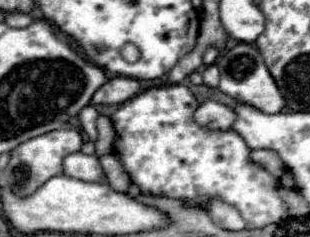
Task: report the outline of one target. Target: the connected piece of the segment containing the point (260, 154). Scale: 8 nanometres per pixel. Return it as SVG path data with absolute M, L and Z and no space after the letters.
M262 149L262 151L252 151L252 153L250 153L250 159L252 159L256 165L264 167L268 173L272 173L272 177L276 177L276 179L280 179L280 177L284 175L284 165L282 165L282 161L278 159L278 155L276 155L274 151L266 151L266 149Z

